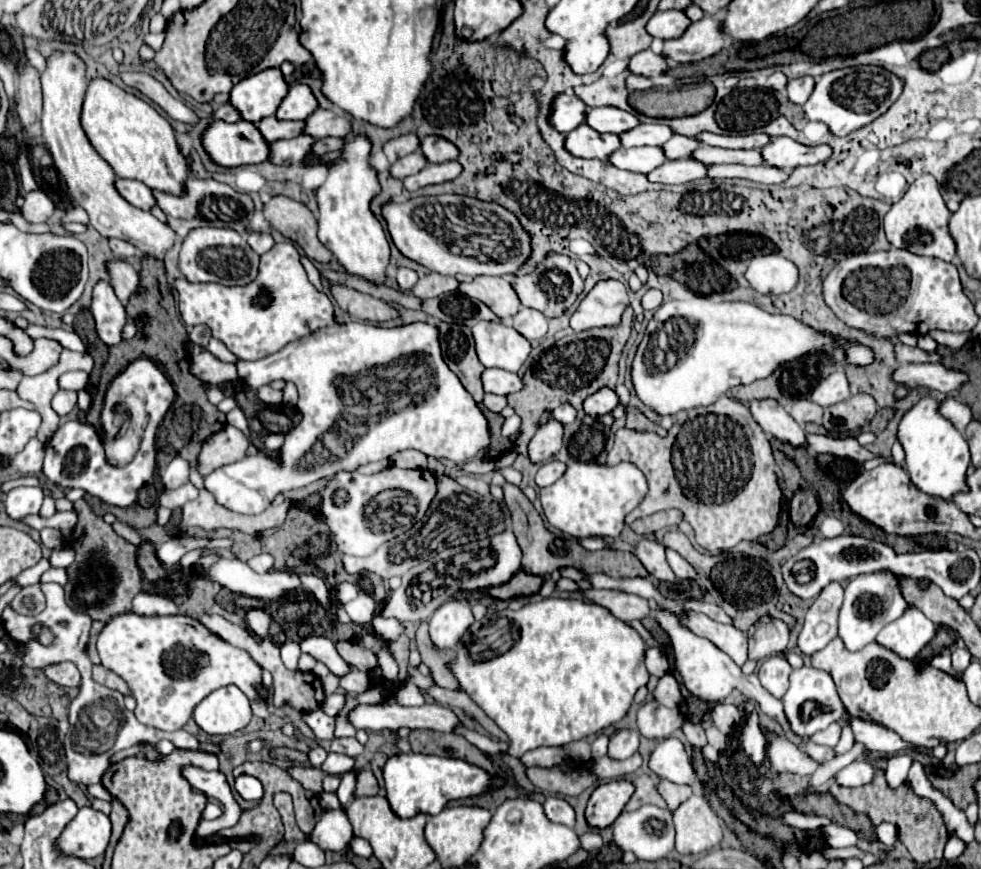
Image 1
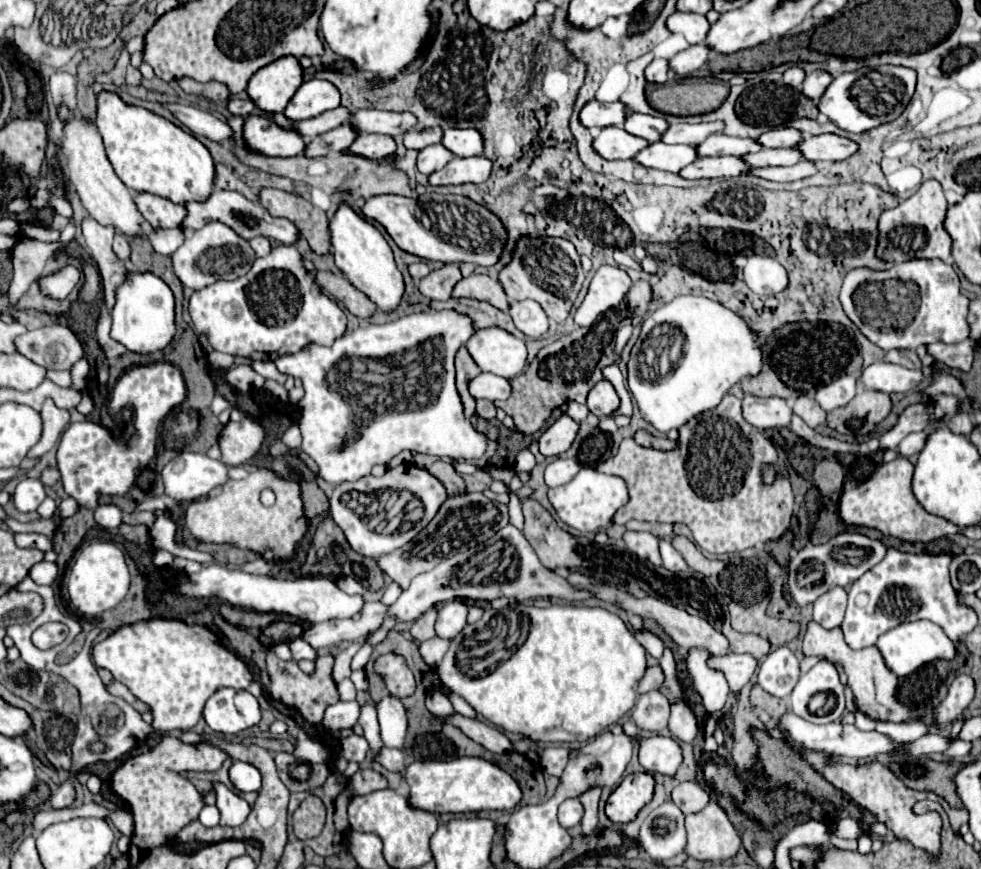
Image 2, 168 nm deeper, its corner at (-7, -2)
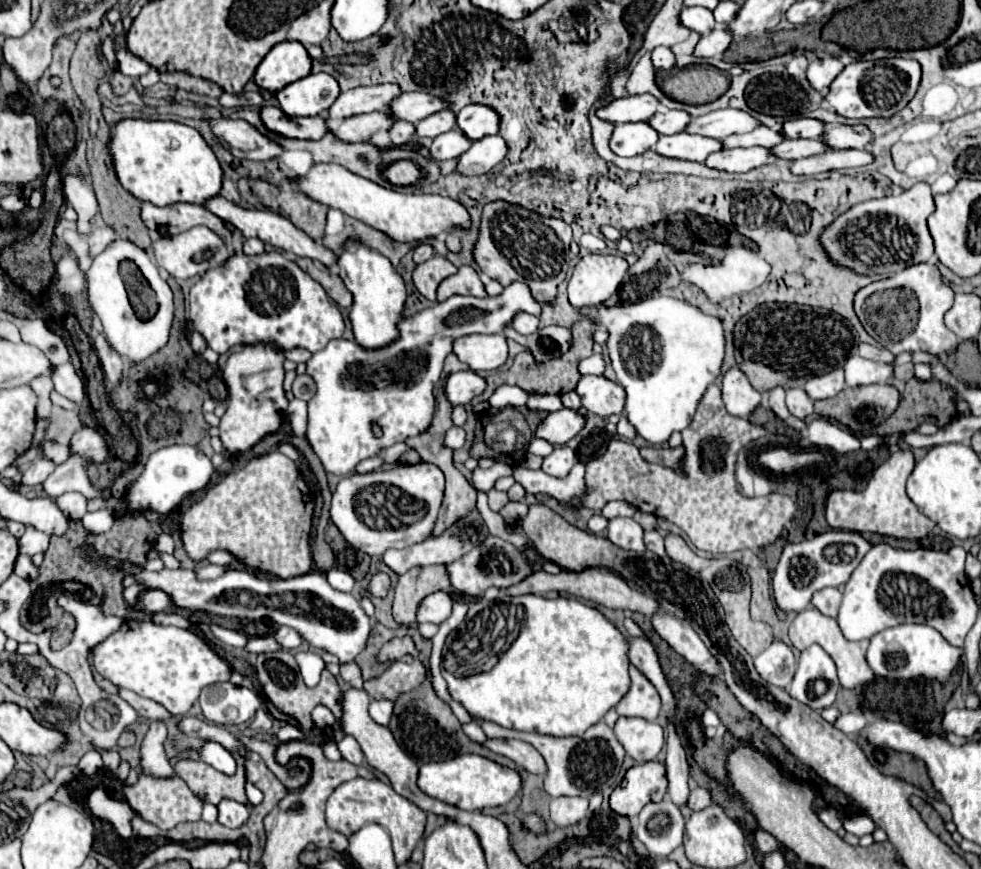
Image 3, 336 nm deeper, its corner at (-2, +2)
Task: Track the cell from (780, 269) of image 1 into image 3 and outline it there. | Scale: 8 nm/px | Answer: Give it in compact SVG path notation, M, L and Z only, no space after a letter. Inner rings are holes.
M735 247L717 265L703 265L703 263L685 265L685 269L681 271L681 279L685 283L699 287L713 305L719 305L721 301L725 301L733 295L749 293L749 291L757 289L759 285L763 285L769 271L771 271L769 263L759 253L755 253L753 249L747 249L747 247Z

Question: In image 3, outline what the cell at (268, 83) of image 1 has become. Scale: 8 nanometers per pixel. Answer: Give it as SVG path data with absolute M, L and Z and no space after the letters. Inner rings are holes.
M283 41L275 45L255 73L255 83L271 93L281 91L293 81L311 73L311 57L299 41Z

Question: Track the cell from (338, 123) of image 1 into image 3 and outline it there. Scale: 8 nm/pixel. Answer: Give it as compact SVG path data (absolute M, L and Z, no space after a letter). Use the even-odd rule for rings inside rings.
M411 91L411 93L403 93L399 97L399 101L395 101L395 105L391 105L389 113L395 119L417 123L419 119L425 119L425 117L429 117L437 111L449 109L449 107L451 107L451 103L447 99L441 99L431 93L423 93L423 91Z

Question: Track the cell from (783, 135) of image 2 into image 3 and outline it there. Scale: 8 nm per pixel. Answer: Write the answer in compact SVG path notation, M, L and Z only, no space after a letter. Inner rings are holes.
M793 119L793 121L785 121L783 125L783 135L789 139L797 139L797 137L805 137L805 139L817 139L821 137L825 131L825 123L819 119Z

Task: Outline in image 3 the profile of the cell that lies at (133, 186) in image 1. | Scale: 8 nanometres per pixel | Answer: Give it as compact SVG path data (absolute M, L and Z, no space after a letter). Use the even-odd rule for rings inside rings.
M143 203L141 207L141 217L143 223L159 233L159 235L175 235L183 233L195 225L205 225L213 233L217 233L223 241L231 237L231 229L211 211L207 211L201 205L191 205L191 203L175 203L167 207L155 207L151 203Z

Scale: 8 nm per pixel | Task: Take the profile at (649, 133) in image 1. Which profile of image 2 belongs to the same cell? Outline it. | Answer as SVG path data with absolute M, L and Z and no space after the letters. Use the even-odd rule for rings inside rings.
M669 115L669 120L666 120L669 124L666 133L662 135L662 143L682 143L682 145L696 145L700 141L704 141L704 137L712 135L712 133L718 133L722 131L722 123L720 121L715 122L696 122L688 123L684 121L687 119L682 116ZM674 119L682 119L682 121L674 121Z

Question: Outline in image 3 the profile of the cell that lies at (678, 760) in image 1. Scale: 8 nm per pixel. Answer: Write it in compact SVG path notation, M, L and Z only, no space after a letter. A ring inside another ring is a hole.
M619 717L613 733L637 763L653 761L663 747L663 729L641 717Z

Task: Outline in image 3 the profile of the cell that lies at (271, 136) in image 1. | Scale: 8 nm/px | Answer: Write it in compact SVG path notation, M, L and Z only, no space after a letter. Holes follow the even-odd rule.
M397 83L355 87L337 97L337 101L329 107L329 117L351 117L371 111L387 111L399 95L401 87Z

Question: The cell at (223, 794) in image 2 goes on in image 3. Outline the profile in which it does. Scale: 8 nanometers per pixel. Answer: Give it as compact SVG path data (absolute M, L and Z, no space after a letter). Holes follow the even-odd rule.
M223 799L217 807L219 807L219 823L229 829L237 829L249 819L249 809L237 801Z

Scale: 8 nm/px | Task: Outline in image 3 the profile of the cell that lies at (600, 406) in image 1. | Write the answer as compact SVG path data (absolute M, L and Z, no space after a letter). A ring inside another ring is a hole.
M583 375L577 383L577 395L581 397L581 403L587 411L609 417L613 413L621 413L625 405L625 389L609 381L603 375Z

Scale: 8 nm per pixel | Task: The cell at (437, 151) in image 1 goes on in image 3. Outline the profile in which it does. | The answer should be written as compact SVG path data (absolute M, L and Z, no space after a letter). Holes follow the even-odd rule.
M471 103L457 113L457 125L463 133L467 133L467 137L471 137L471 141L499 133L499 121L499 113L493 107L481 103Z

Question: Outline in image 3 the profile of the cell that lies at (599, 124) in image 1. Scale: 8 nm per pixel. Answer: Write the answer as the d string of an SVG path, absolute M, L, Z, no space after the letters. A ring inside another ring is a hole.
M659 109L659 113L649 121L649 125L661 133L661 135L673 135L685 131L685 127L691 123L691 115L687 111L677 109Z

